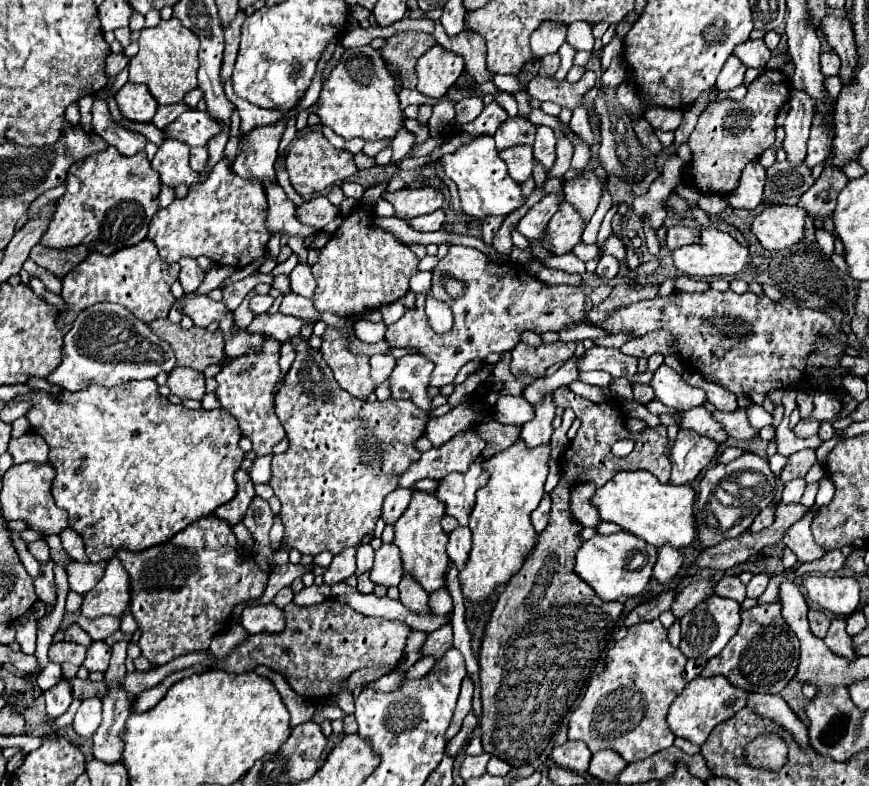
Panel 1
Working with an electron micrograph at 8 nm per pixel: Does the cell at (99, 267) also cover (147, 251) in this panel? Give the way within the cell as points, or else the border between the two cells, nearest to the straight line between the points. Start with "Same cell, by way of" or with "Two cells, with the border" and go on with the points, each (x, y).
Same cell, by way of (117, 269), (120, 264)

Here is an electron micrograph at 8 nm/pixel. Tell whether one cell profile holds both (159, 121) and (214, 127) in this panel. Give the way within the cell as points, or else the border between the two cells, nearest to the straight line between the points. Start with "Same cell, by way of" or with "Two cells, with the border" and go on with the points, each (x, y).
Two cells, with the border (162, 129), (166, 129), (178, 116), (191, 110)

